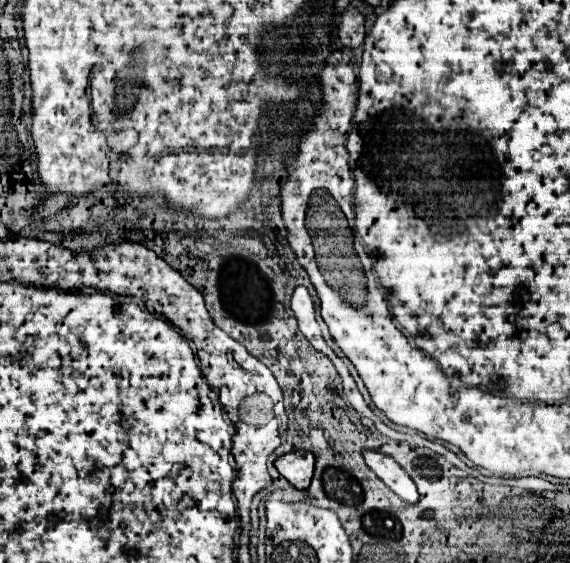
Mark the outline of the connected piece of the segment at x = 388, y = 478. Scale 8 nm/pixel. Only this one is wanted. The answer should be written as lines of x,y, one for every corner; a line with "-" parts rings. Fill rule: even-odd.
365,450
363,452
365,464
397,494
401,496
405,502
415,504
419,494
415,488
415,482
411,480
411,476
387,454
381,454
377,450
-
413,486
413,488
411,488

